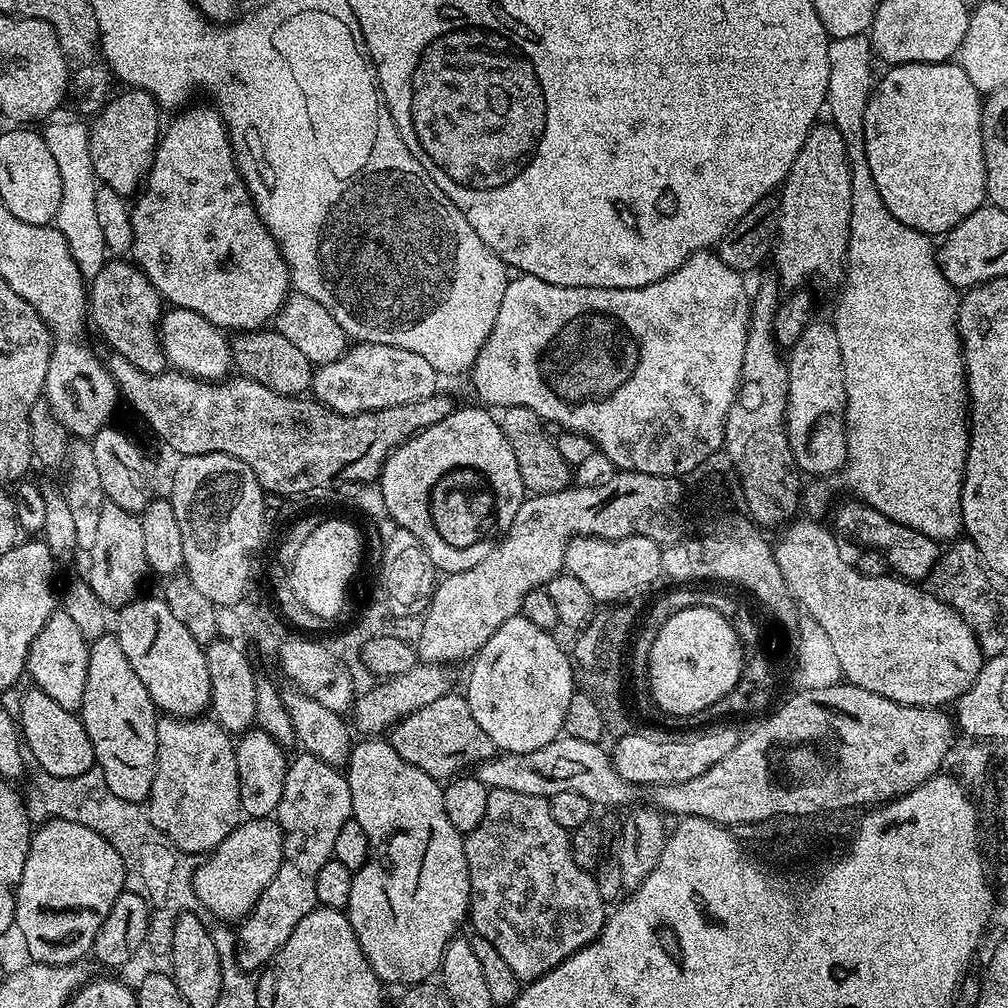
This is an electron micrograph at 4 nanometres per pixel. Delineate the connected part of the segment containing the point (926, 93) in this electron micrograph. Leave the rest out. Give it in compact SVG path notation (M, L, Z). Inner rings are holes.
M959 62L897 64L887 71L881 80L879 77L866 106L864 137L870 174L882 202L886 202L886 210L898 222L936 238L958 226L962 218L974 214L986 200L980 125L982 94Z

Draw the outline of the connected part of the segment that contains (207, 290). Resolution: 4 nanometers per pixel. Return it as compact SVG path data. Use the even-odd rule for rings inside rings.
M208 103L209 105L194 104L185 107L183 111L176 114L181 114L181 116L174 117L169 124L167 121L157 143L156 153L152 155L152 167L148 169L147 177L135 197L135 200L137 199L136 205L132 208L133 257L131 256L131 259L136 267L144 271L148 281L158 290L161 301L167 302L171 307L194 310L194 314L202 314L202 318L210 321L215 328L227 330L232 334L254 332L271 325L275 321L276 316L280 313L280 308L290 295L292 276L288 272L288 263L285 262L284 256L280 252L280 245L276 243L276 240L270 234L270 230L262 222L256 204L252 201L252 196L248 193L248 188L240 176L240 171L236 169L236 155L232 152L232 140L228 137L228 128L220 117L219 108L211 103Z

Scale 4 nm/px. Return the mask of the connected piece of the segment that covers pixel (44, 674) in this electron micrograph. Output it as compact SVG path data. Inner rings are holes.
M62 610L53 612L52 617L38 630L38 638L28 651L28 666L26 676L35 687L54 698L62 710L79 713L82 698L86 694L86 668L88 666L88 646L90 641L82 638L77 624L72 621L70 614Z

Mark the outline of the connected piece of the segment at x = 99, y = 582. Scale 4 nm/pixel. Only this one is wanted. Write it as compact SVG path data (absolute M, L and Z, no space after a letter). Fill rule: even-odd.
M105 502L98 518L98 530L94 533L94 546L90 550L90 556L92 569L86 573L87 582L109 610L119 610L131 600L137 599L141 591L140 583L143 582L144 575L149 575L150 572L146 562L146 549L142 543L139 515Z

